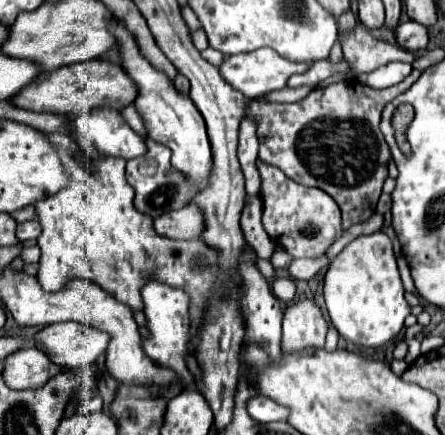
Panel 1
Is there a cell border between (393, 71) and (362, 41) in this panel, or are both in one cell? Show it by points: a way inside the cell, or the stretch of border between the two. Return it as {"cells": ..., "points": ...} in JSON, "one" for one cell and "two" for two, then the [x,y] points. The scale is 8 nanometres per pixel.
{"cells":"two","points":[[356,77],[364,72],[371,72],[384,64],[388,64],[388,62],[412,63]]}

